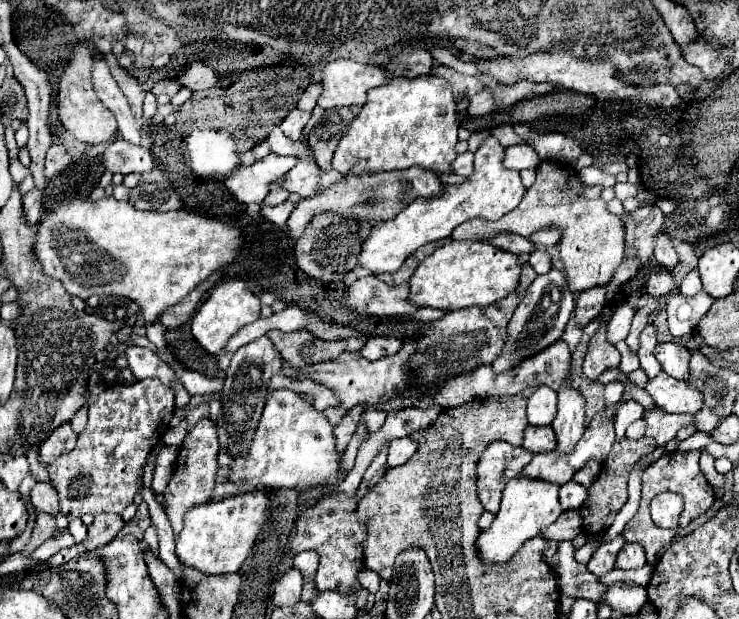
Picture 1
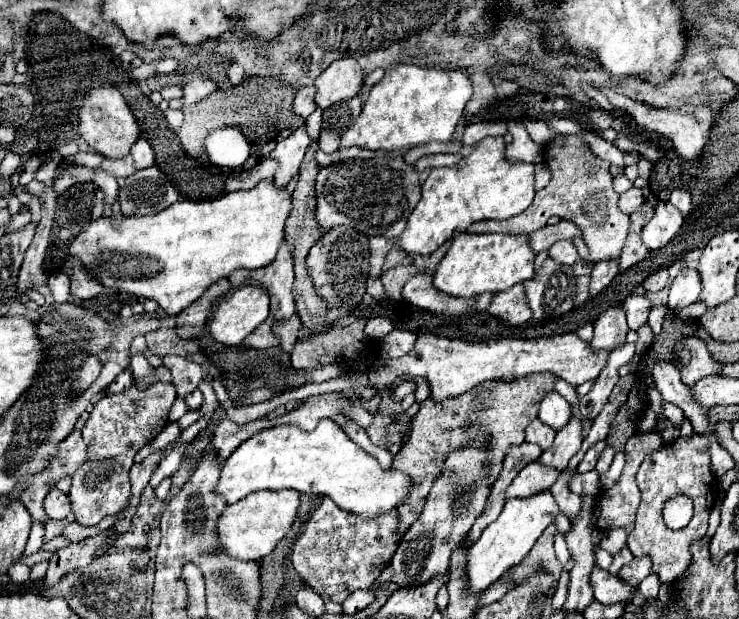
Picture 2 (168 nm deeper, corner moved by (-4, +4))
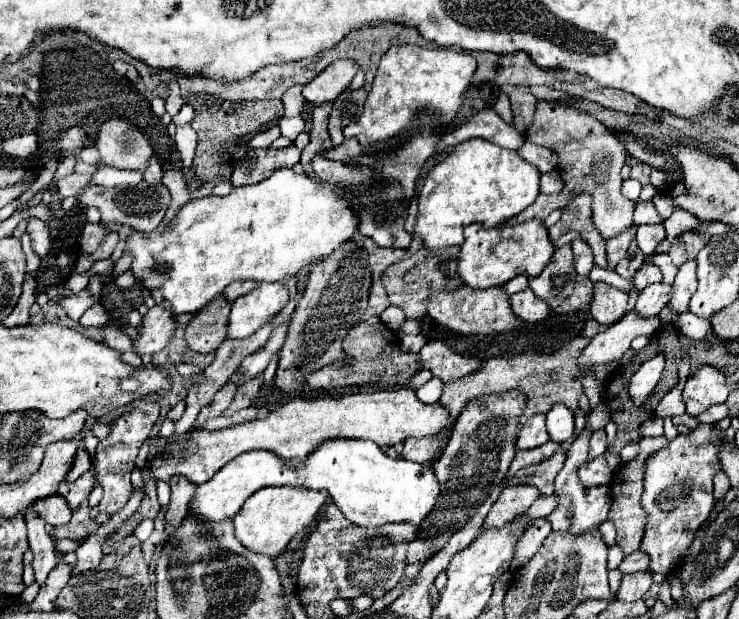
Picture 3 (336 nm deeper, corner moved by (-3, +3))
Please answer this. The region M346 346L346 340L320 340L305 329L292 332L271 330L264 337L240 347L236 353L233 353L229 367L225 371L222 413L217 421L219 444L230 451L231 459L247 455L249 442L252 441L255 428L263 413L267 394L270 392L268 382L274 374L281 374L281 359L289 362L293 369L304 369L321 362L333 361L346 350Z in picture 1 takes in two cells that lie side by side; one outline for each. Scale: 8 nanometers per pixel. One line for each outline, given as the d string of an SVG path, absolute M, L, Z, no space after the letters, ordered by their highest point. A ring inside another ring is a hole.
M271 330L267 333L281 359L289 362L293 369L312 367L321 362L333 361L346 350L346 340L320 340L309 330L282 332Z
M267 335L240 347L231 357L223 382L222 413L217 421L217 435L220 446L230 451L232 460L247 455L249 442L252 441L270 392L268 382L274 374L281 374L281 354Z

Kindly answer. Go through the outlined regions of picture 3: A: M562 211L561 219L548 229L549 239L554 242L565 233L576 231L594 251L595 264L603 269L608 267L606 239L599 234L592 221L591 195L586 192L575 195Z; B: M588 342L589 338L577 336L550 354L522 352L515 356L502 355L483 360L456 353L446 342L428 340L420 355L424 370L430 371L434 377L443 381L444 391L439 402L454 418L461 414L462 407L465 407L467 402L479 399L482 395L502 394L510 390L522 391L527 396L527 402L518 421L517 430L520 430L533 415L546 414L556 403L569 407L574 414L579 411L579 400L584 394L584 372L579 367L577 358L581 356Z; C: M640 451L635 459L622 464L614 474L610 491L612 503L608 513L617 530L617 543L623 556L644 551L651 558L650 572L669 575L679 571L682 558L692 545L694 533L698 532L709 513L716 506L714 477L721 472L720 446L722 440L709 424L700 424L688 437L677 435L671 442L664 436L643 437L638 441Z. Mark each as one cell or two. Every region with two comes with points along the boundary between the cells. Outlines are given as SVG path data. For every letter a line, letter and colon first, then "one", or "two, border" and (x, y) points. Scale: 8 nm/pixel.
A: one
B: two, border (483, 360), (474, 370), (467, 372), (458, 379), (444, 383)
C: two, border (669, 442), (645, 462), (641, 506), (646, 513), (647, 524), (639, 545), (640, 549)

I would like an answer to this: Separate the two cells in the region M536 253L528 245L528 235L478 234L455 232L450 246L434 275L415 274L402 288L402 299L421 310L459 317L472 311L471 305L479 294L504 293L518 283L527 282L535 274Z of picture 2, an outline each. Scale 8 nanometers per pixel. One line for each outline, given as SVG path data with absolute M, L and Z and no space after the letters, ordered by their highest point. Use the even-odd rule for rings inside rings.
M455 232L450 246L431 275L432 287L455 298L475 298L491 292L504 293L518 283L527 282L535 274L536 253L528 245L528 235L478 234Z
M415 274L409 278L402 288L402 299L411 306L421 310L459 317L472 311L474 298L455 298L440 293L432 287L431 275Z

